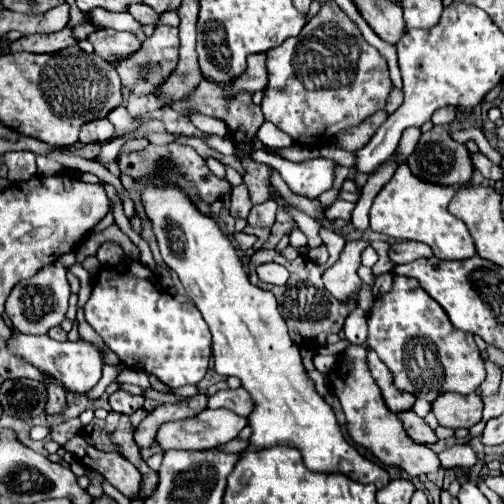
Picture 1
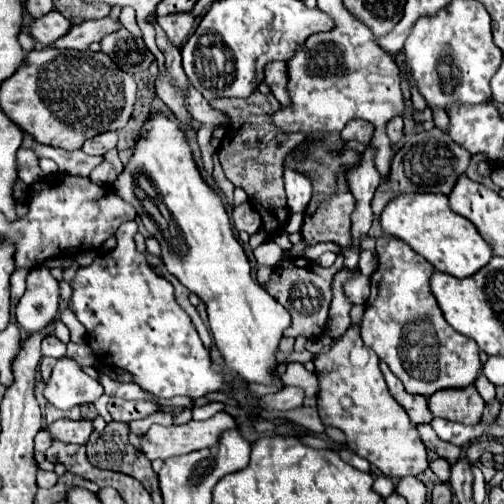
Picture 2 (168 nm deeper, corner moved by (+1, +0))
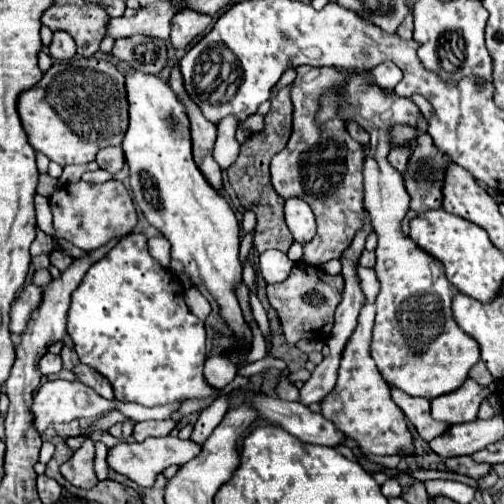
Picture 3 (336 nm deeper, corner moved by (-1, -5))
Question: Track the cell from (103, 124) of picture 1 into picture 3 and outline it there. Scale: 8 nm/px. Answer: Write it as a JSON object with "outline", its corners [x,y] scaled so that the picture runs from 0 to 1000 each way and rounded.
{"outline":[[[214,292],[214,296],[198,296],[198,304],[190,308],[190,323],[198,335],[218,339],[218,343],[234,343],[246,327],[246,304],[242,292]]]}

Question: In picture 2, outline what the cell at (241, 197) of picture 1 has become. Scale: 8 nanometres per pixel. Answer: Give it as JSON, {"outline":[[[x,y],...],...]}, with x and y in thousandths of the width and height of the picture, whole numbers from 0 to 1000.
{"outline":[[[492,401],[464,413],[460,437],[464,437],[468,456],[484,456],[484,460],[492,460],[492,464],[504,464],[504,460],[516,452],[516,444],[520,444],[512,421],[504,421],[504,413],[500,413]]]}

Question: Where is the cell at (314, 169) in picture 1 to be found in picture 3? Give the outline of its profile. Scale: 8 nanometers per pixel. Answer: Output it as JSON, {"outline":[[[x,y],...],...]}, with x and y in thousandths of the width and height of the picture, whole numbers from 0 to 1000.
{"outline":[[[575,391],[567,395],[567,442],[583,466],[583,478],[607,486],[623,462],[627,462],[627,442],[623,442],[623,423],[611,403],[595,399],[595,391]]]}

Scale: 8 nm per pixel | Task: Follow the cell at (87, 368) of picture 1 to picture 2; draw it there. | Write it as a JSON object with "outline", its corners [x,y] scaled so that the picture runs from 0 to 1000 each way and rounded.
{"outline":[[[127,706],[111,718],[85,782],[107,810],[139,813],[147,806],[190,798],[206,774],[194,754],[167,742],[143,710]]]}

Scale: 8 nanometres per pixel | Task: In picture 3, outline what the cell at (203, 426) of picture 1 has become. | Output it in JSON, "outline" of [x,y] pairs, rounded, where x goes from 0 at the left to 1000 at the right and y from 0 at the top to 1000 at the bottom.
{"outline":[[[294,867],[282,879],[234,879],[230,887],[222,887],[214,895],[214,923],[250,942],[254,950],[262,950],[266,958],[294,966],[306,958],[306,946],[313,938],[321,938],[329,927],[337,923],[365,923],[369,915],[377,915],[381,907],[389,907],[397,899],[397,883],[377,875],[377,871],[357,871],[357,867]]]}

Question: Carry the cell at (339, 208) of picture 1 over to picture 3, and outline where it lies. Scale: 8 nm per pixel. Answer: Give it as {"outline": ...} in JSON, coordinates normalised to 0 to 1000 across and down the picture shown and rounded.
{"outline":[[[595,129],[587,137],[587,157],[579,165],[579,208],[583,208],[583,256],[575,268],[571,288],[540,315],[536,339],[540,339],[540,367],[544,375],[563,391],[595,391],[603,395],[623,427],[627,427],[627,466],[619,470],[619,478],[611,486],[603,486],[603,510],[599,522],[603,526],[633,528],[655,514],[671,514],[683,494],[694,486],[702,462],[714,454],[714,435],[718,435],[718,319],[722,319],[722,296],[714,284],[706,284],[683,252],[683,240],[675,236],[659,236],[643,248],[631,248],[623,240],[623,224],[631,220],[631,200],[635,188],[647,177],[659,177],[663,169],[675,169],[679,161],[679,145],[671,137],[659,133],[615,133],[615,129]]]}

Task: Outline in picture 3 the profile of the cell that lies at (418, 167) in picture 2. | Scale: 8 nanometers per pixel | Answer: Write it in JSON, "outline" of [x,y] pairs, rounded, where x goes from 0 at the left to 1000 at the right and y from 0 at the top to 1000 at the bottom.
{"outline":[[[849,264],[829,268],[825,292],[810,315],[810,339],[802,343],[817,419],[833,423],[877,411],[877,371],[893,323],[893,312],[865,296]]]}

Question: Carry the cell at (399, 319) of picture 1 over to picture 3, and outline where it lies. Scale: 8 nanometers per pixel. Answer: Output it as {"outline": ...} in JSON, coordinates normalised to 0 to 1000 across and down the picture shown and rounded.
{"outline":[[[698,137],[679,141],[683,165],[667,173],[663,181],[647,181],[643,192],[635,192],[635,216],[627,224],[627,240],[643,244],[659,232],[675,232],[679,240],[706,240],[714,252],[722,252],[734,264],[734,300],[726,308],[722,327],[722,411],[738,431],[742,462],[750,466],[750,494],[746,494],[746,550],[754,558],[754,581],[746,589],[746,641],[742,641],[742,665],[738,665],[738,712],[746,716],[758,748],[774,760],[794,768],[817,788],[841,788],[857,796],[861,788],[885,784],[905,776],[925,752],[929,736],[952,716],[952,688],[948,681],[929,669],[913,649],[905,649],[905,637],[897,629],[897,589],[909,581],[897,562],[889,562],[881,546],[881,526],[873,526],[869,514],[849,510],[845,498],[829,494],[813,470],[806,470],[794,454],[794,438],[802,423],[810,419],[810,383],[798,363],[798,347],[774,327],[770,304],[774,304],[774,280],[778,280],[778,252],[782,248],[810,248],[825,252],[833,236],[833,216],[825,204],[810,192],[786,188],[778,177],[754,177],[730,145],[698,145]]]}

